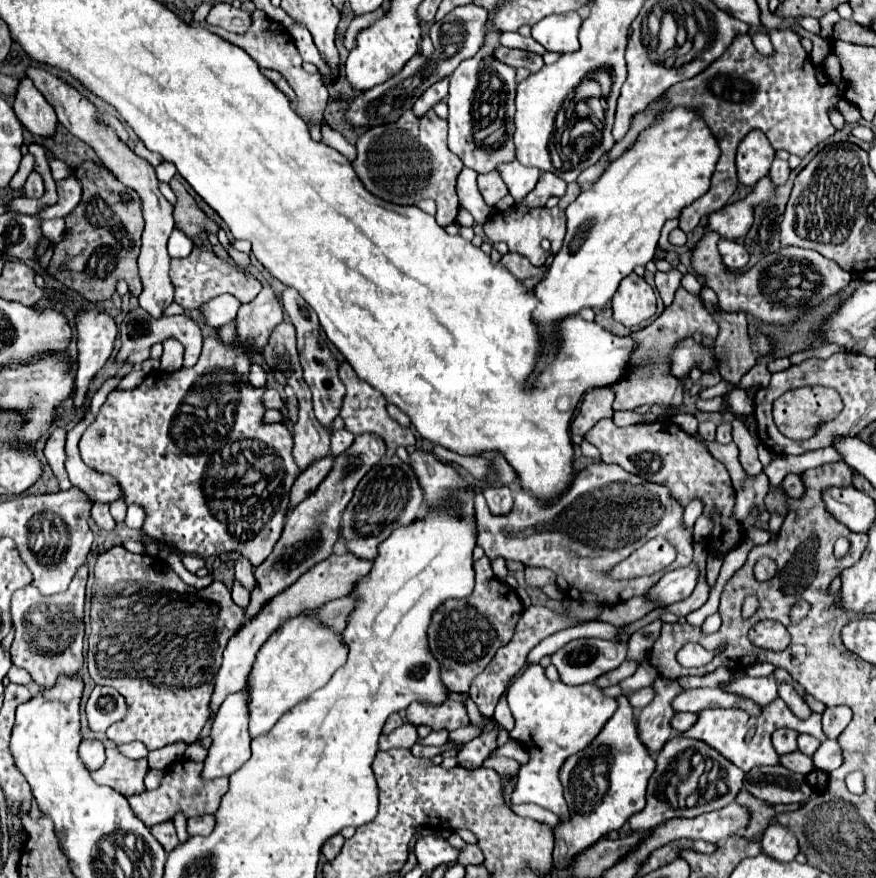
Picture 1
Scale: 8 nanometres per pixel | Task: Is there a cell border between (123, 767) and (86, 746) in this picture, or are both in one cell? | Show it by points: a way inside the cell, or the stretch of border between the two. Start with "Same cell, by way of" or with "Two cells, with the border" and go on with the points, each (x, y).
Two cells, with the border (90, 772), (98, 770), (105, 763), (107, 745)

